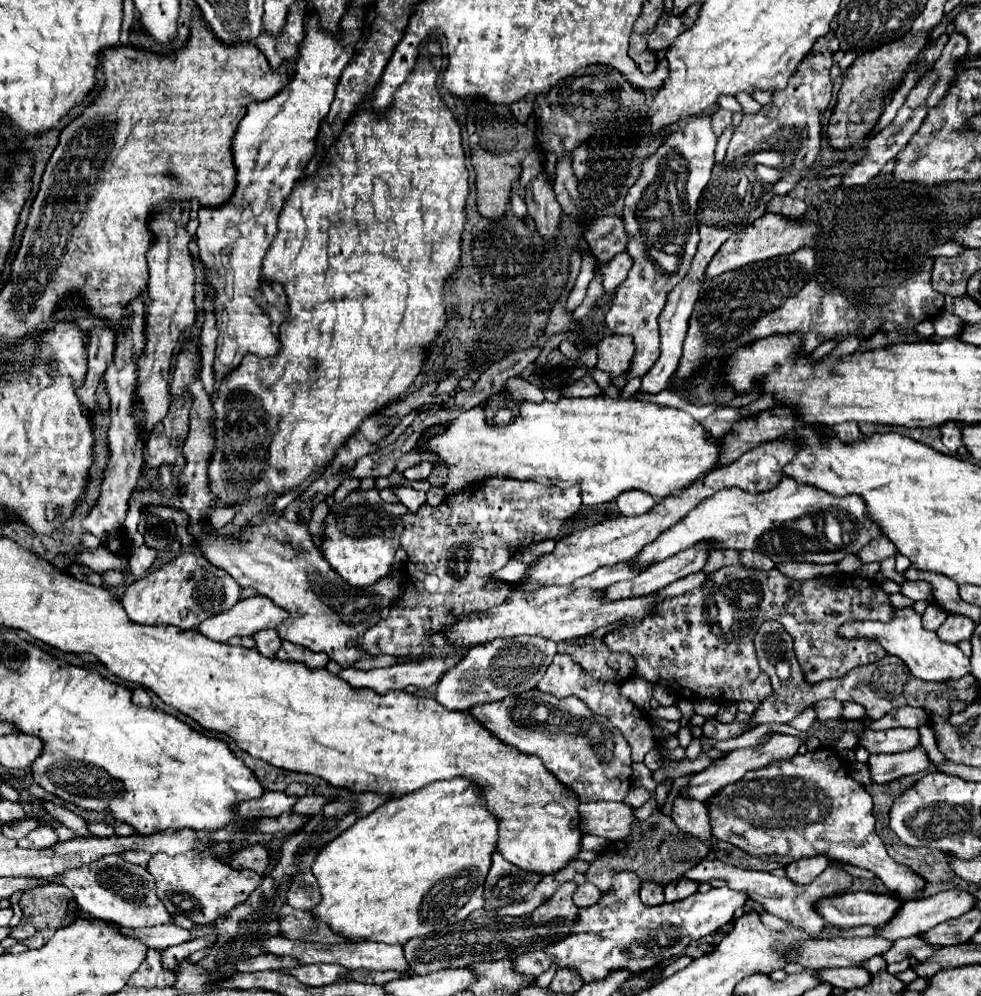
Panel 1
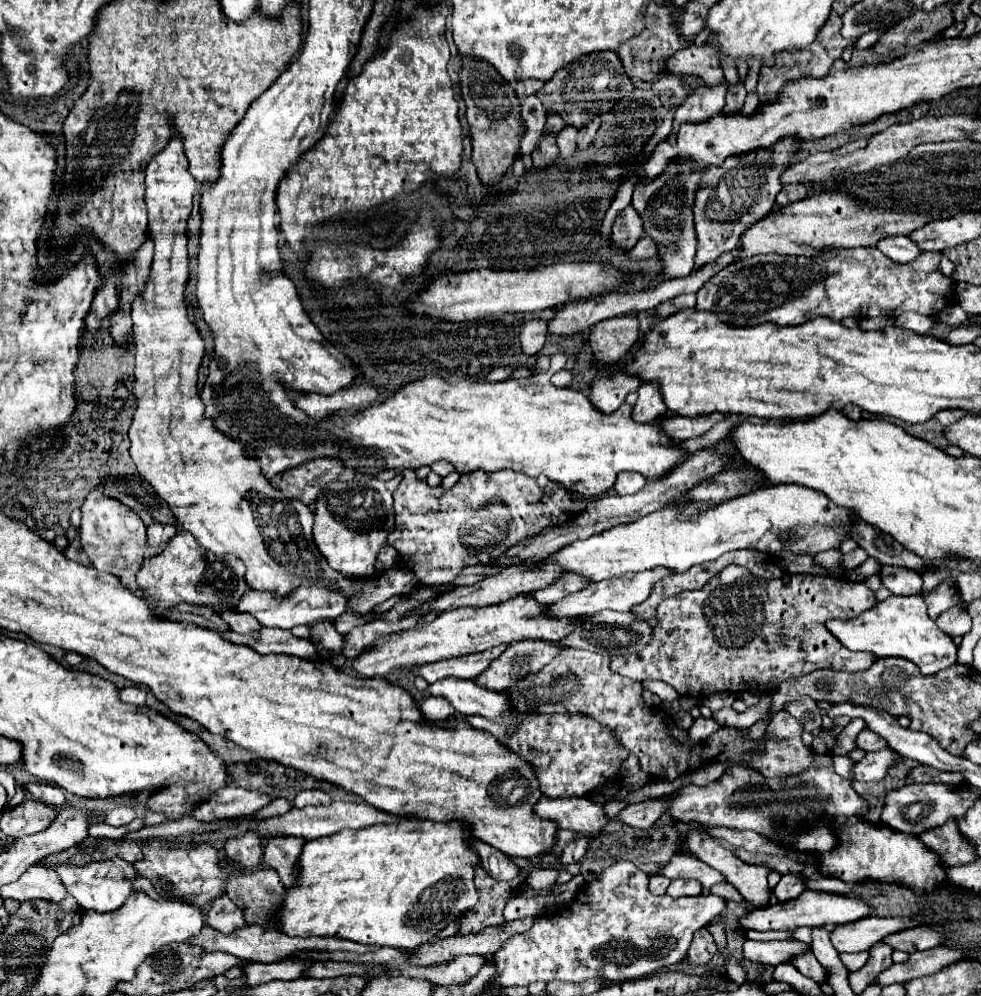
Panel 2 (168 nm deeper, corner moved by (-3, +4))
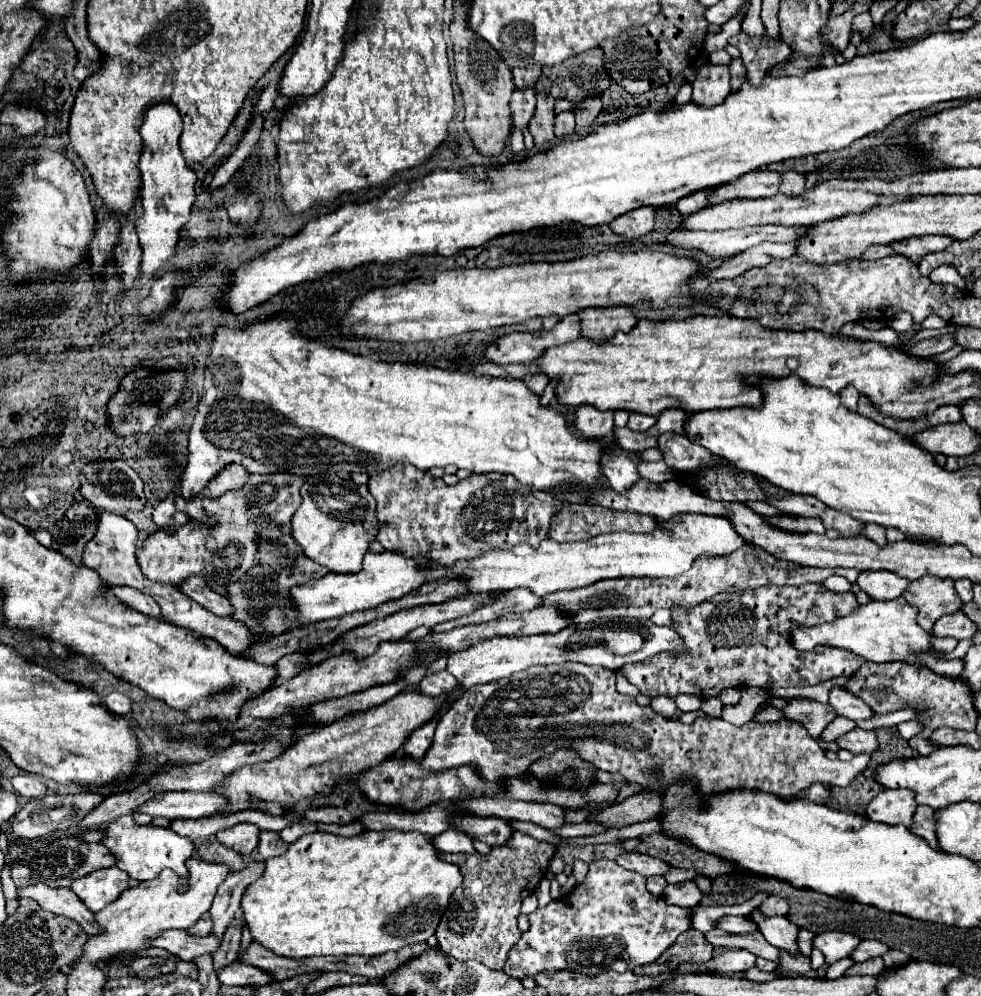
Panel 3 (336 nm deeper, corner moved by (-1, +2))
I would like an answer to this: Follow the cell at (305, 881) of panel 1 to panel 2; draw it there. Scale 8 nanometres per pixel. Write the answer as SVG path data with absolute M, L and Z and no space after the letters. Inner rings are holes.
M271 837L265 845L263 859L279 873L287 889L297 885L295 881L299 877L299 857L303 845L305 843L301 837Z

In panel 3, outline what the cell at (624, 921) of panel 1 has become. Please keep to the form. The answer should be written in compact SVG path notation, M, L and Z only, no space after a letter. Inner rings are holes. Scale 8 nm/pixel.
M599 859L589 863L589 873L583 883L575 885L575 889L567 895L569 903L559 901L559 915L551 915L551 905L545 909L537 909L533 915L529 915L531 927L527 933L521 935L521 939L515 943L515 947L509 953L509 959L505 963L505 973L523 979L533 977L539 971L575 971L585 975L597 975L601 971L633 971L639 965L653 963L667 947L675 943L675 939L691 929L689 913L691 909L665 905L663 897L657 897L645 889L645 877L627 871L619 867L615 861Z

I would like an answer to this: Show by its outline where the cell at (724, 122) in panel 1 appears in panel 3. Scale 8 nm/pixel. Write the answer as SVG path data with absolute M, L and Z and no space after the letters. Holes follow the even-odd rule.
M741 57L733 59L729 69L731 69L731 89L737 91L741 87L741 83L745 81L745 65L741 63Z

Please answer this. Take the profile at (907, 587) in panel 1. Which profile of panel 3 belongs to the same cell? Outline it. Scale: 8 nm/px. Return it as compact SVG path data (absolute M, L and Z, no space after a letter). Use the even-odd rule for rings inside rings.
M863 571L857 579L861 591L865 591L871 599L897 599L909 585L907 579L899 575L891 575L889 571Z

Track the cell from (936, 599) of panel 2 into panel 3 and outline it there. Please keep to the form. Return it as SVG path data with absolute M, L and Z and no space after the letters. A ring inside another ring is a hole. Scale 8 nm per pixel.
M925 575L917 581L911 581L903 591L905 601L917 607L917 623L931 631L935 621L943 615L951 615L961 607L961 599L953 587L951 579L933 579L933 575Z

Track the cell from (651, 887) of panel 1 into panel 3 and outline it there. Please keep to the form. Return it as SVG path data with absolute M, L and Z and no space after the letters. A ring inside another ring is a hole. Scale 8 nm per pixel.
M653 875L653 877L647 879L647 889L649 889L653 895L661 895L665 887L667 887L667 881L665 881L661 875Z

